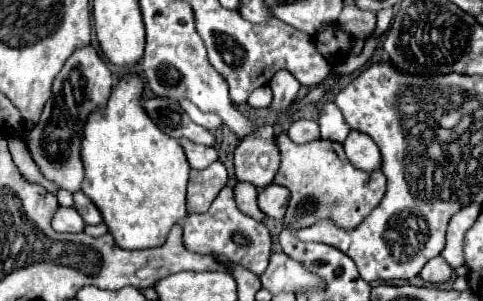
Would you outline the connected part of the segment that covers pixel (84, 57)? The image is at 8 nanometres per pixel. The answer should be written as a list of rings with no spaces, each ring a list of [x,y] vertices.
[[[91,46],[75,50],[71,58],[65,62],[65,66],[61,68],[59,76],[55,78],[51,88],[51,98],[47,100],[41,118],[37,126],[29,130],[27,146],[31,150],[33,162],[37,164],[39,172],[57,188],[69,190],[71,194],[81,190],[81,182],[85,176],[83,162],[81,162],[83,128],[87,116],[95,108],[107,104],[111,92],[113,92],[113,76]]]

